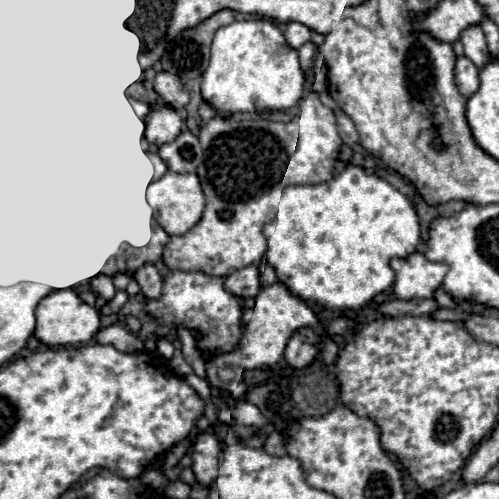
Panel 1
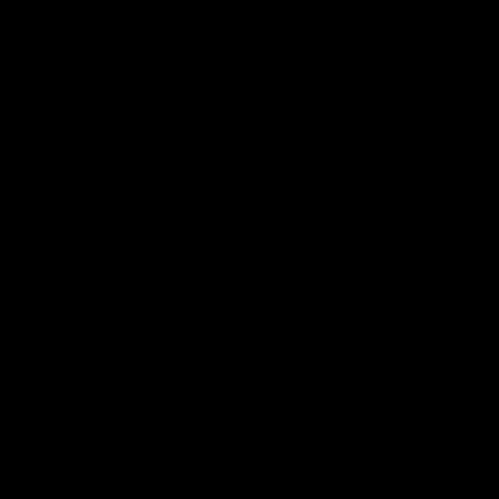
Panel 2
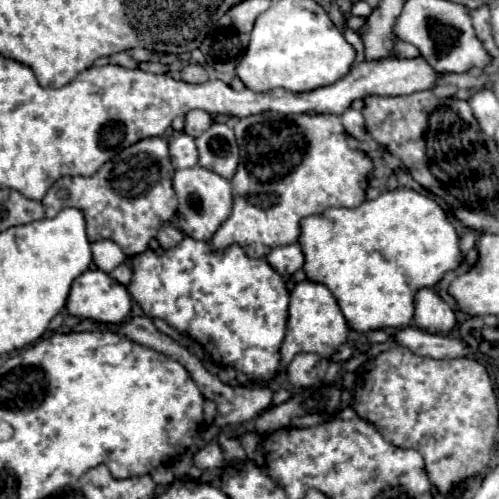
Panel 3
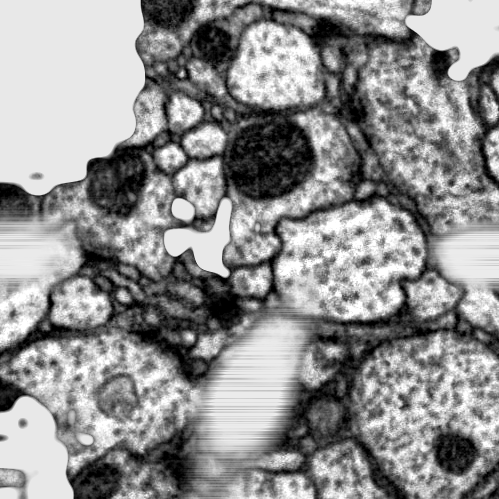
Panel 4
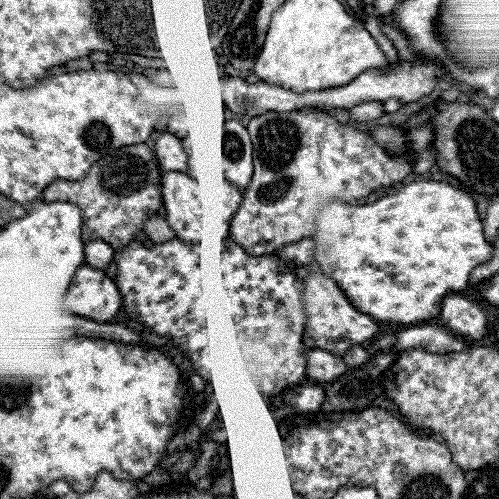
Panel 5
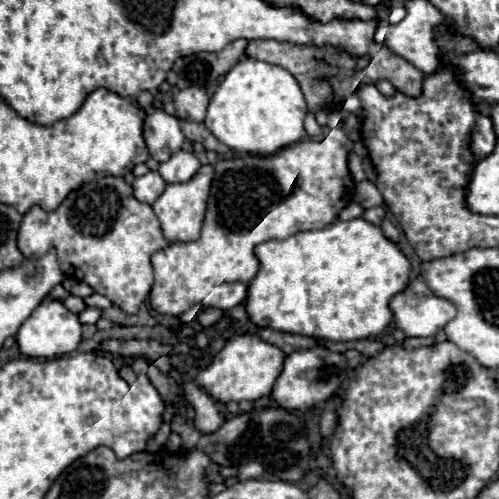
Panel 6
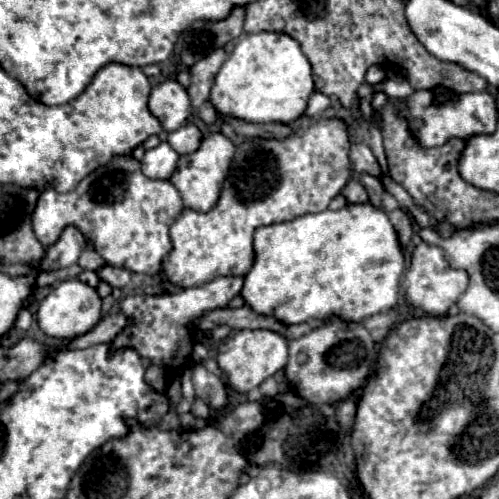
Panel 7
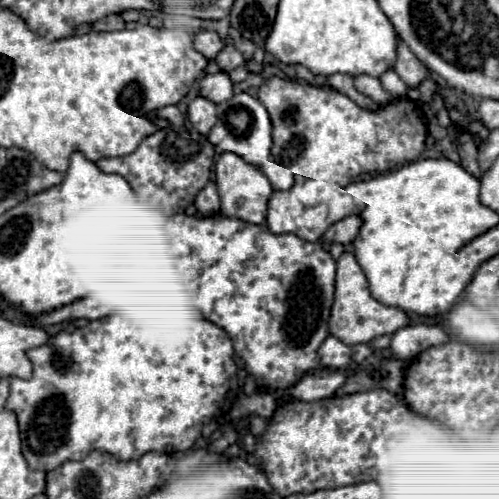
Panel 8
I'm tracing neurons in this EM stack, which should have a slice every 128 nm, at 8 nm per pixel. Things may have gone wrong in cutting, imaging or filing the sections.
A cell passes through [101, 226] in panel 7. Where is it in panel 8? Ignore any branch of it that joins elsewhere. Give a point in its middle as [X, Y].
[169, 168]

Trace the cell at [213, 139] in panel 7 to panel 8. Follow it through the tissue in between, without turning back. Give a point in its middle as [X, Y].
[244, 192]

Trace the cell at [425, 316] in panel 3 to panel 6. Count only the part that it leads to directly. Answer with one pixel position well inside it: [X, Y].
[419, 314]

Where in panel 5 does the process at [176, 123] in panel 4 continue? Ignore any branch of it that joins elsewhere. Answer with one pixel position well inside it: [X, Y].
[182, 125]

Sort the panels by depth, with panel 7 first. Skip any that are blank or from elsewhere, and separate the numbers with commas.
7, 6, 4, 1, 3, 5, 8

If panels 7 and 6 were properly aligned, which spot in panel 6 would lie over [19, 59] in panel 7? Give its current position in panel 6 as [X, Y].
[7, 79]

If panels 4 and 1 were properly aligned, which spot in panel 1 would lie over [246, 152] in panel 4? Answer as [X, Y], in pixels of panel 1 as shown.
[219, 161]

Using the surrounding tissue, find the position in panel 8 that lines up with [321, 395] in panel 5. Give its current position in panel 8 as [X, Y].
[327, 384]

